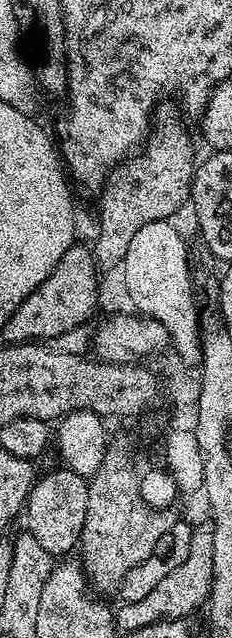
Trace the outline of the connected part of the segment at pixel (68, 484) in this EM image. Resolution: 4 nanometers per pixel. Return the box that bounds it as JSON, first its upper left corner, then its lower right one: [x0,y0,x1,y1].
[23,468,88,556]

